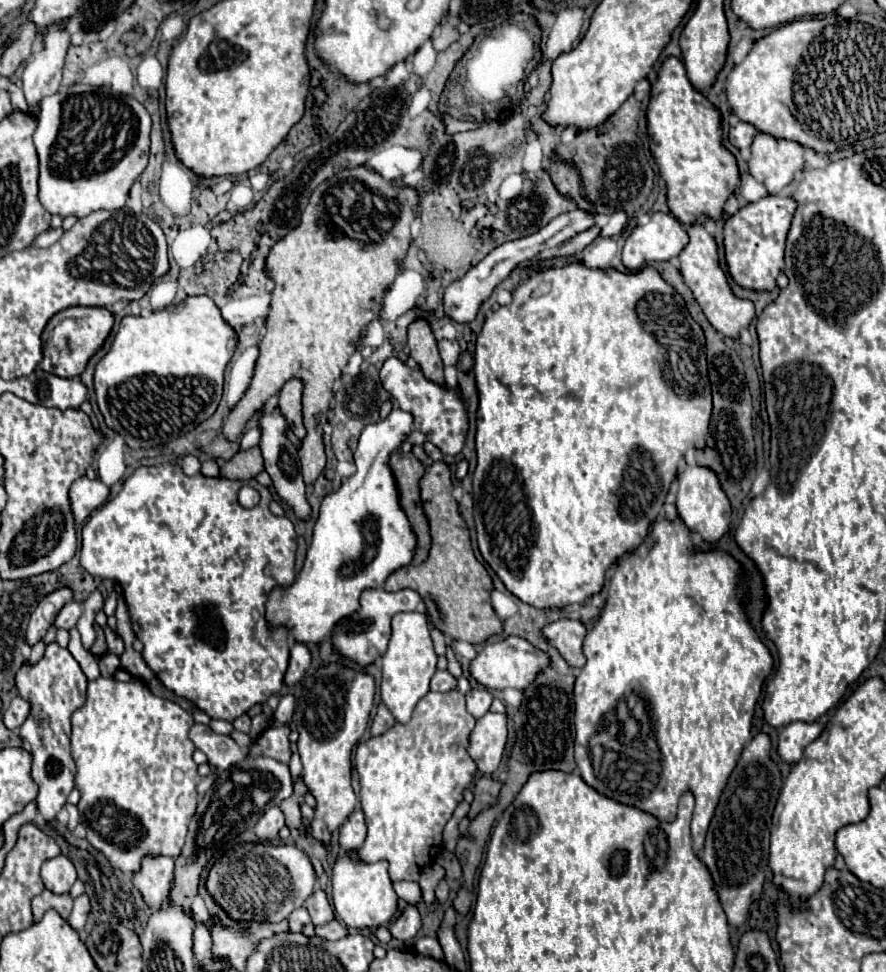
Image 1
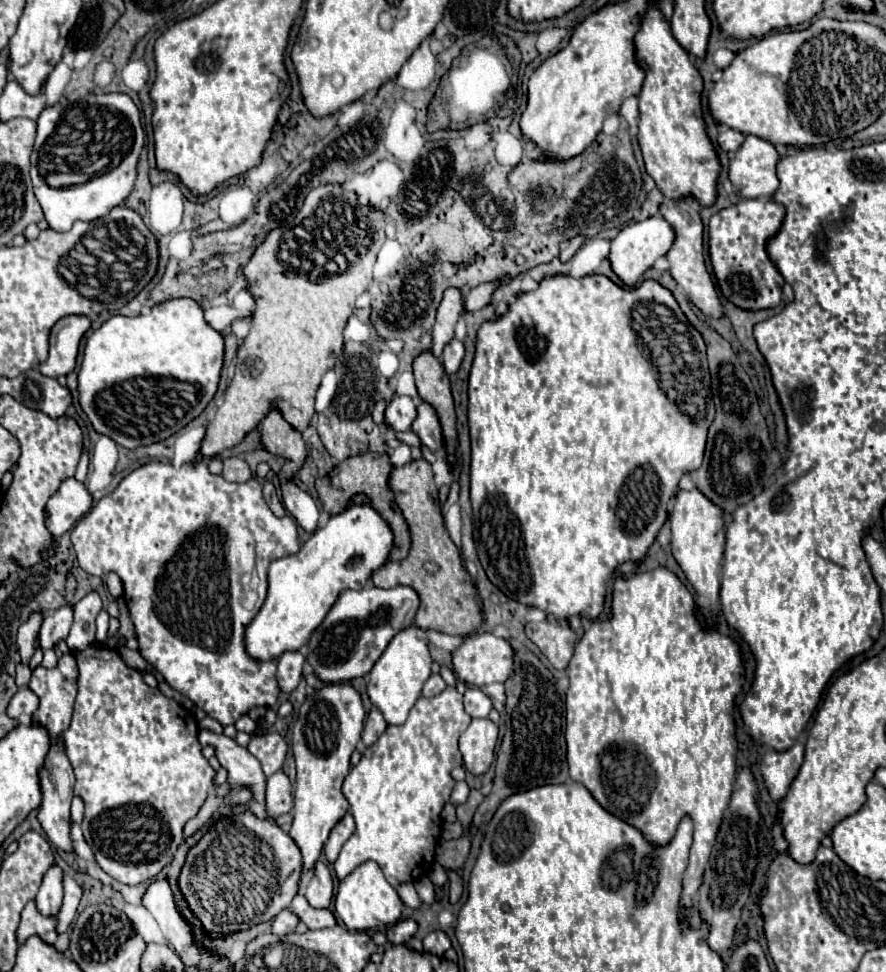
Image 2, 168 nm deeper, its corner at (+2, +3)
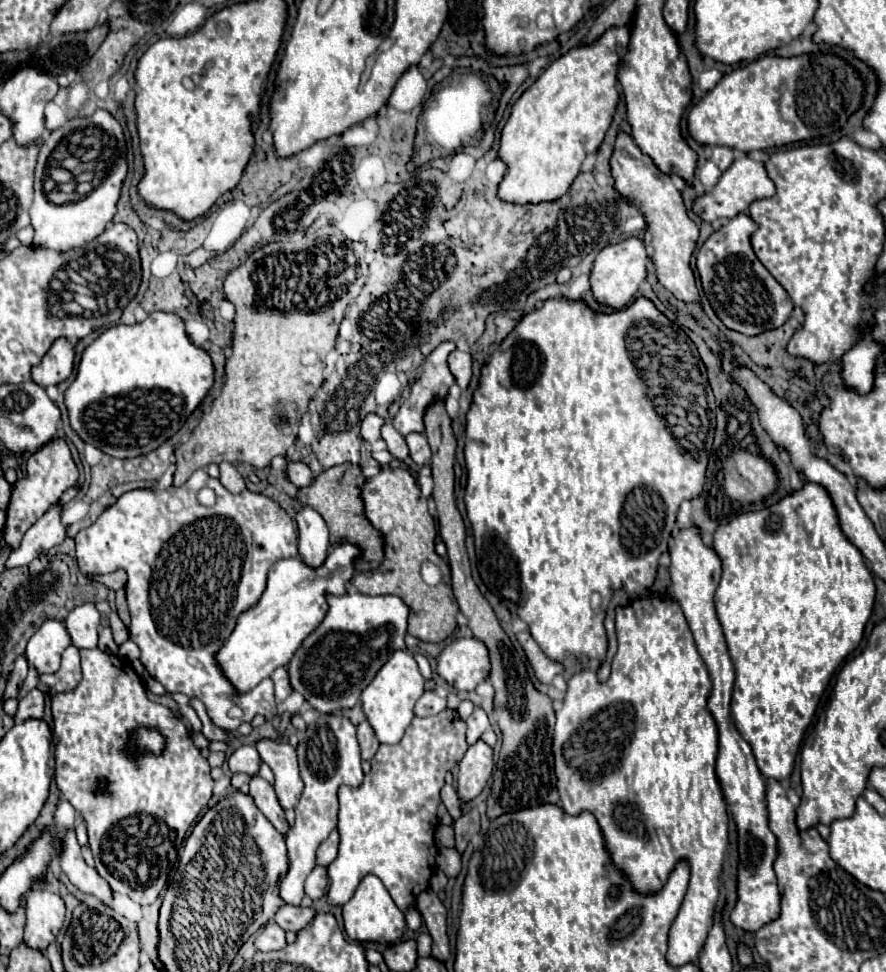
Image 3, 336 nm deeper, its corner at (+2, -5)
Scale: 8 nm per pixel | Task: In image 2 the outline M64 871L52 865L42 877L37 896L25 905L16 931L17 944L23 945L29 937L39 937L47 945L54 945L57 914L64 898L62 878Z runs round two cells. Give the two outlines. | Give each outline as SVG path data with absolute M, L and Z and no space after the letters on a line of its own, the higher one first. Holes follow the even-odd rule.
M55 864L43 875L37 896L34 897L39 913L50 917L57 916L61 910L64 898L63 875L64 871Z
M34 900L25 905L21 912L21 920L16 931L17 944L23 945L29 937L39 937L47 945L54 945L58 934L56 932L57 916L47 917L39 913Z

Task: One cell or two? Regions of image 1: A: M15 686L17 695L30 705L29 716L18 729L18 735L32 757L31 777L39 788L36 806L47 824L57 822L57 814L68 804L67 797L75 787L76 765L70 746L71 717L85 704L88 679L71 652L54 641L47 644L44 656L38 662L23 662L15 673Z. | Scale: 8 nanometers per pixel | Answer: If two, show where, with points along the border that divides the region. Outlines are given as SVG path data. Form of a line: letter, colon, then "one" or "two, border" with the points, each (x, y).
A: one

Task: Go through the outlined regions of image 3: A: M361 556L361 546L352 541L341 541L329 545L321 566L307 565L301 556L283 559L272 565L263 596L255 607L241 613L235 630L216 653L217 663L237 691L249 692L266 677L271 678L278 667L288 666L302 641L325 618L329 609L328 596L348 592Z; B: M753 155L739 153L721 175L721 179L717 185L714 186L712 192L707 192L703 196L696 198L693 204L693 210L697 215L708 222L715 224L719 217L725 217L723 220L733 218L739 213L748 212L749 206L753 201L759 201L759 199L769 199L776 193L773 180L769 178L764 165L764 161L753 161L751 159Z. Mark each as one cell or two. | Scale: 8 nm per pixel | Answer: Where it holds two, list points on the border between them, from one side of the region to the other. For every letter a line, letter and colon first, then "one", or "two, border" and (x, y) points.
A: one
B: one

